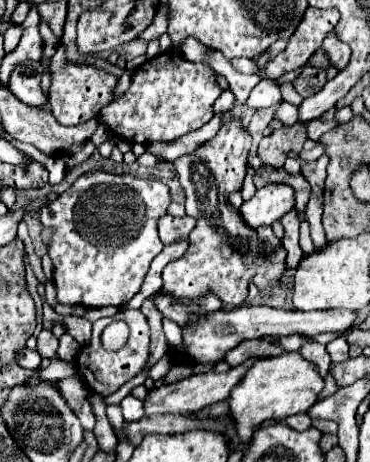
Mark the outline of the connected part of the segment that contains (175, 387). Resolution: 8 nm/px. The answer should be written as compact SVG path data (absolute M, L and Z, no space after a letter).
M255 359L245 361L239 367L233 367L227 373L205 373L205 375L191 375L187 379L181 379L177 383L171 385L161 385L159 389L153 389L147 393L145 397L145 417L151 417L153 413L179 413L179 415L189 415L189 413L197 413L203 407L223 401L229 397L231 389L241 381L241 377L245 375L245 371L249 369L249 365L253 365Z

